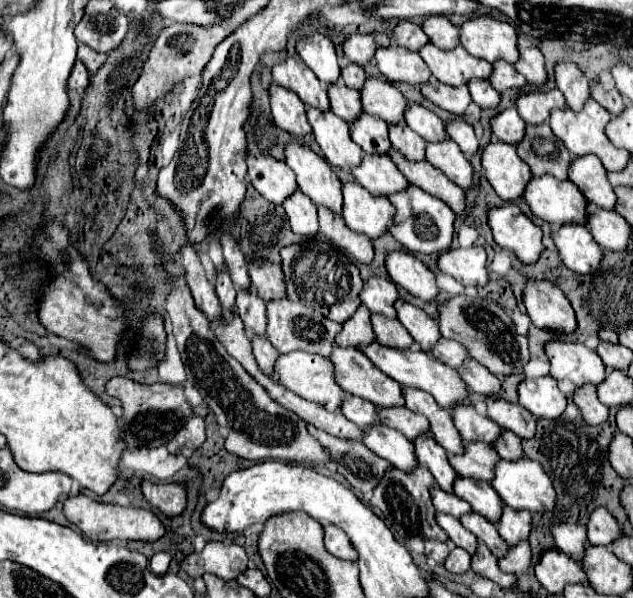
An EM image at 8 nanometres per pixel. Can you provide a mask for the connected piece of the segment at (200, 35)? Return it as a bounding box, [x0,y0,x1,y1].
[131,23,231,111]

